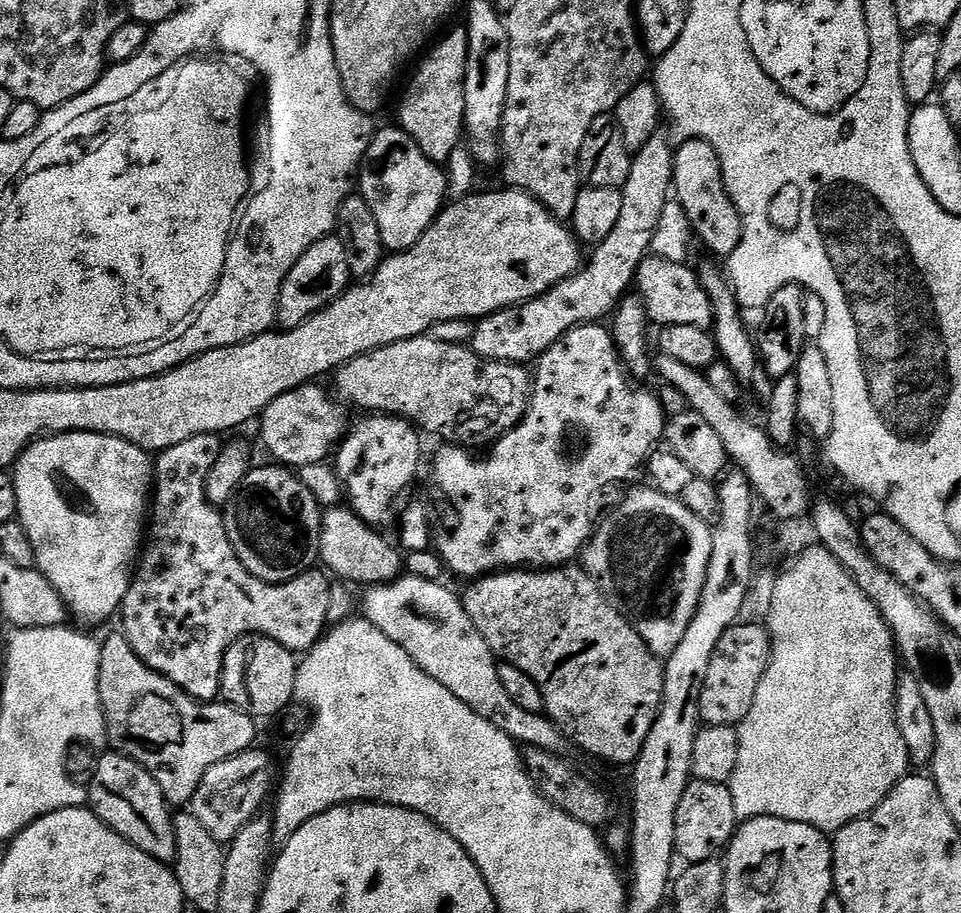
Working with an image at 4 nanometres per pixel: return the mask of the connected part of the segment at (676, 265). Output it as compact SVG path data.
M649 254L644 257L640 268L636 271L634 281L639 295L643 297L648 319L653 325L663 326L698 326L699 328L711 329L712 303L702 286L697 269L688 268L687 263L670 261L658 255Z

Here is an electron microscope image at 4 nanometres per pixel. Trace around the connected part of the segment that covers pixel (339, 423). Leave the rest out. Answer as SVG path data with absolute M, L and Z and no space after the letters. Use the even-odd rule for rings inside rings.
M313 382L290 390L274 398L274 402L260 413L260 440L277 465L299 470L311 464L323 464L340 447L350 427L350 419L344 413L345 405L329 389L328 393L320 386Z

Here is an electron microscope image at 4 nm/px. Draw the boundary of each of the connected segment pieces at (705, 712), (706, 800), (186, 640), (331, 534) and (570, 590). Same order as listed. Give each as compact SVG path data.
M737 622L722 634L718 646L714 650L714 658L710 662L710 670L706 674L706 682L702 686L700 695L700 719L705 725L727 724L738 726L750 714L750 706L754 706L754 694L758 694L758 682L766 674L766 670L772 661L772 635L767 627L760 624L744 624Z
M693 779L678 802L678 818L674 818L676 856L688 864L713 859L723 853L736 834L738 821L734 810L734 798L728 784Z
M215 432L210 434L198 434L194 438L186 438L186 442L178 442L178 446L170 446L165 452L159 453L154 460L154 495L150 500L150 527L146 532L146 543L142 548L142 555L134 568L132 584L126 590L124 603L120 605L119 619L124 619L122 631L130 642L134 654L146 662L146 666L153 668L158 674L170 678L187 696L193 696L201 702L212 702L221 695L220 679L224 669L224 659L234 642L238 642L244 636L268 636L274 642L278 642L283 648L290 649L294 654L307 654L315 644L325 635L329 627L328 611L330 610L330 598L334 587L333 581L323 571L309 570L292 580L285 580L283 584L271 584L246 570L230 542L230 534L226 534L223 511L217 505L212 504L206 498L206 474L210 474L210 466L218 462L218 454L222 447L222 440Z
M329 507L322 515L320 560L325 564L323 567L333 577L341 576L344 580L353 580L354 583L360 584L359 586L389 584L395 580L402 572L401 549L395 543L392 545L384 537L383 531L373 528L358 513L352 511L351 507L340 507Z
M561 566L543 570L497 570L471 581L467 587L468 593L463 593L462 599L466 614L470 614L470 622L474 622L474 626L478 626L478 634L482 634L482 638L486 638L486 646L490 646L490 650L497 658L505 664L518 666L518 670L526 670L526 674L530 674L530 678L534 678L534 682L538 682L544 699L544 712L561 733L571 743L573 740L586 755L597 756L598 759L605 760L608 764L631 765L635 762L646 742L646 734L650 734L660 709L664 693L664 670L661 661L649 650L646 642L642 642L640 635L632 628L631 619L604 595L604 591L596 585L596 581L584 571L583 567Z

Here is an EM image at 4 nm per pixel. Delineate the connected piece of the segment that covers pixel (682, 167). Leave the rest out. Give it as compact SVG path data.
M681 139L675 145L672 161L672 187L674 200L685 211L686 218L692 227L692 235L699 239L716 256L731 258L734 250L738 250L738 242L742 242L744 227L742 218L726 190L726 182L722 174L722 162L705 140Z

